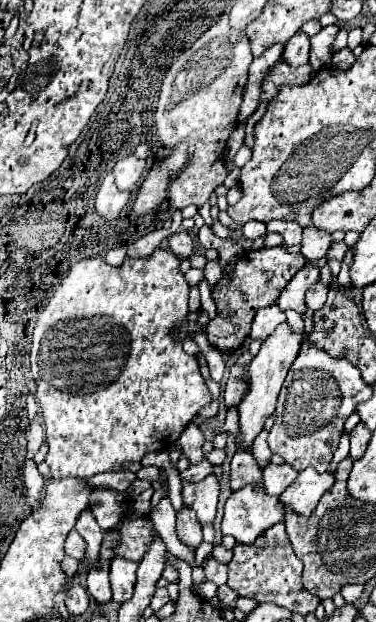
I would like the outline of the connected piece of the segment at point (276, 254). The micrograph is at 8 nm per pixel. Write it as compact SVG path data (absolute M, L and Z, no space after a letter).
M272 247L272 249L258 249L258 251L246 251L238 263L234 265L232 273L226 273L214 287L212 291L212 299L216 303L216 317L208 321L208 325L200 327L198 325L198 315L200 311L188 313L186 319L172 329L172 337L176 337L178 341L184 341L186 337L194 339L194 335L198 331L204 331L208 337L208 343L212 347L216 347L218 351L226 351L226 353L234 353L242 347L244 339L250 335L250 325L254 319L254 313L260 307L268 307L274 305L276 299L280 297L280 291L288 285L288 279L292 279L292 273L300 271L300 267L304 265L304 257L302 253L288 253L282 247Z

